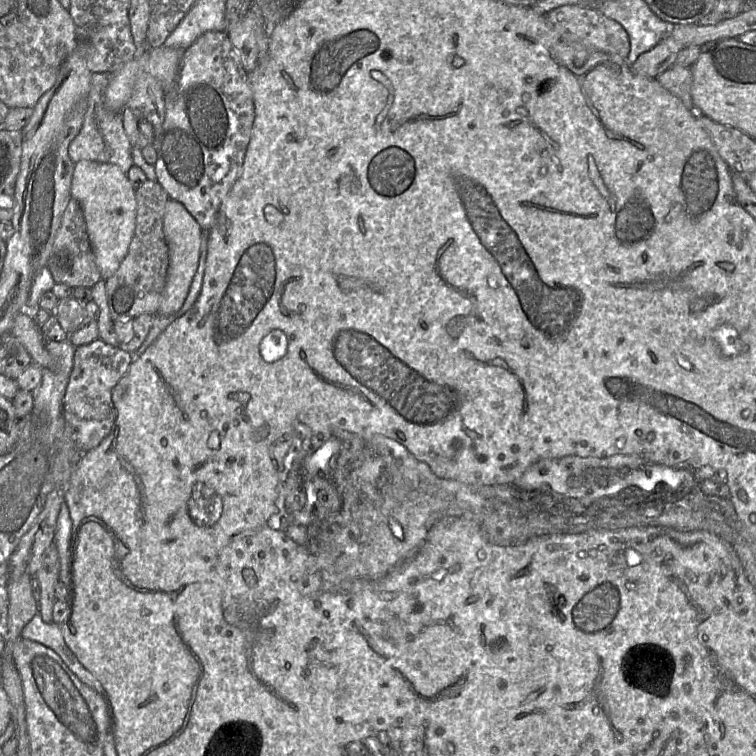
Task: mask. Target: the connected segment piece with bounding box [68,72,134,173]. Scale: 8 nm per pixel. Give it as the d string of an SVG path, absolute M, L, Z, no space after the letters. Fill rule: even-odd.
M110 72L91 74L87 109L79 133L68 146L68 155L73 163L80 160L112 163L117 165L124 173L127 173L134 164L131 156L131 145L123 128L121 114L109 110L104 103L104 91L109 77Z

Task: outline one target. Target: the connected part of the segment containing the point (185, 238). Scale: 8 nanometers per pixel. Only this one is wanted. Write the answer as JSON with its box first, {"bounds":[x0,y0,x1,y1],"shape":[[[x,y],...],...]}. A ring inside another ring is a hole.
{"bounds":[158,199,204,316],"shape":[[[169,199],[165,205],[163,232],[168,246],[169,266],[158,313],[175,316],[181,310],[197,272],[204,232],[186,208],[173,199]]]}

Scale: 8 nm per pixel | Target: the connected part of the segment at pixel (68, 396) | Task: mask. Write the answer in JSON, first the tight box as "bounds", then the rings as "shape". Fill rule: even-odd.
{"bounds":[63,338,133,453],"shape":[[[100,338],[76,347],[63,400],[63,418],[65,436],[73,440],[80,452],[86,453],[96,448],[111,433],[116,419],[112,390],[127,373],[133,360],[133,354]]]}

